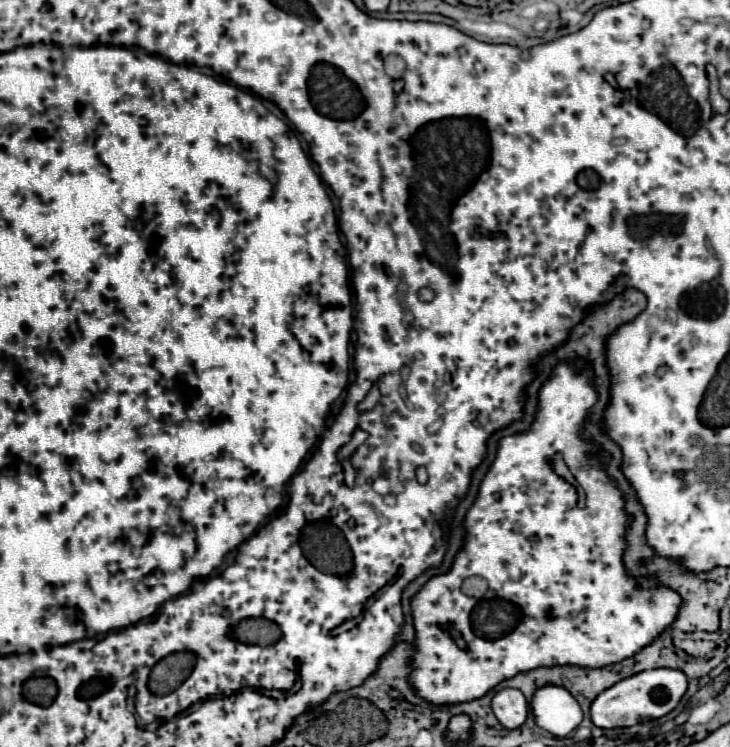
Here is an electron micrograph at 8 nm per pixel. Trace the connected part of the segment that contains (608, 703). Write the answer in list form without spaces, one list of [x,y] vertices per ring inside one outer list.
[[[677,669],[641,671],[597,695],[591,707],[591,721],[595,727],[615,729],[615,727],[631,727],[645,719],[659,719],[677,707],[685,691],[687,691],[687,677]]]

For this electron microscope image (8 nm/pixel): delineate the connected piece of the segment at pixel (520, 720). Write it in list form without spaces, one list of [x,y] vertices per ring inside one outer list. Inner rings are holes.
[[[501,689],[495,693],[491,707],[505,729],[521,727],[529,713],[529,703],[519,689]]]

